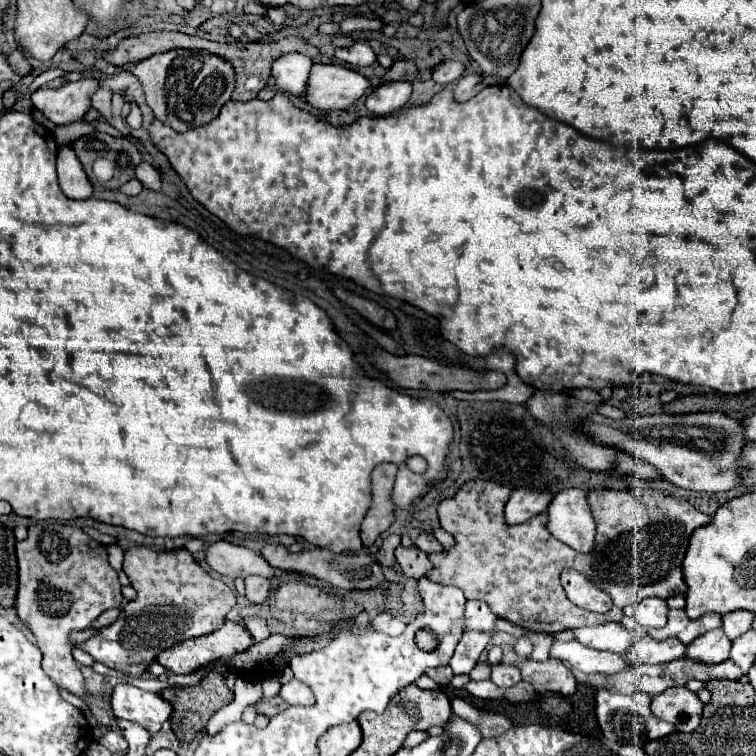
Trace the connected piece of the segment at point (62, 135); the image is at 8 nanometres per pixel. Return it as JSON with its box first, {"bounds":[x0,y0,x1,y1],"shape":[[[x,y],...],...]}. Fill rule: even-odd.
{"bounds":[53,120,94,144],"shape":[[[77,120],[77,122],[69,122],[69,124],[63,124],[63,126],[57,126],[53,134],[55,134],[59,144],[71,144],[71,142],[75,142],[75,138],[91,134],[94,130],[89,122]]]}

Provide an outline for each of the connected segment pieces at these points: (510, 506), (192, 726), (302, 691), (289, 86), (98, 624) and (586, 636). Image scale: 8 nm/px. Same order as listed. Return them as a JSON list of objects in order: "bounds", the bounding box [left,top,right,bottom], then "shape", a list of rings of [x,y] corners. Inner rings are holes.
[{"bounds":[505,488,553,524],"shape":[[[529,488],[515,490],[505,506],[507,524],[521,524],[545,512],[551,498],[553,494],[549,494],[549,490],[529,490]]]},{"bounds":[161,672,233,742],"shape":[[[217,672],[207,674],[207,678],[195,688],[167,688],[161,696],[171,700],[175,706],[171,722],[173,732],[181,742],[191,742],[201,730],[205,730],[207,720],[233,700],[233,692],[227,688],[225,678]]]},{"bounds":[279,678,315,706],"shape":[[[293,678],[291,682],[287,682],[287,684],[281,686],[279,696],[281,696],[285,702],[289,702],[291,706],[311,706],[311,704],[315,702],[315,696],[313,696],[311,688],[305,686],[303,682],[295,680],[295,678]]]},{"bounds":[271,54,313,96],"shape":[[[283,54],[281,58],[277,58],[271,66],[271,76],[275,78],[275,84],[291,94],[291,96],[301,96],[305,86],[307,86],[307,78],[309,78],[309,70],[311,70],[313,62],[303,56],[303,54]]]},{"bounds":[91,608,121,630],"shape":[[[109,608],[109,610],[105,610],[105,614],[101,614],[101,618],[93,620],[93,626],[91,626],[91,628],[99,630],[99,628],[103,628],[103,626],[109,626],[109,624],[113,624],[113,622],[117,620],[119,612],[121,612],[119,608]]]},{"bounds":[575,622,633,652],"shape":[[[617,622],[577,628],[575,636],[583,646],[589,646],[595,650],[609,650],[609,652],[629,650],[629,646],[633,642],[633,634]]]}]

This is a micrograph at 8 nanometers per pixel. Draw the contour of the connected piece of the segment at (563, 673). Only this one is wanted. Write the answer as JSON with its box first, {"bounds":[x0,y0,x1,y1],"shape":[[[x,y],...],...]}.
{"bounds":[515,658,577,696],"shape":[[[527,658],[515,666],[519,668],[523,682],[529,682],[537,692],[557,692],[569,696],[577,690],[571,668],[567,668],[561,660],[549,658],[545,662],[535,662]]]}

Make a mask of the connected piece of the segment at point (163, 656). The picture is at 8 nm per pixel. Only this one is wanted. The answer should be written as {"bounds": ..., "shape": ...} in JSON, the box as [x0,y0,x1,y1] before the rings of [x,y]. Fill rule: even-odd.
{"bounds":[157,622,253,674],"shape":[[[225,622],[217,632],[211,632],[207,636],[199,636],[199,638],[191,638],[191,640],[185,640],[185,642],[179,642],[175,644],[173,648],[167,648],[159,654],[157,662],[161,666],[165,666],[167,670],[171,670],[173,674],[189,674],[201,666],[207,666],[215,660],[225,660],[225,658],[231,658],[243,650],[247,650],[249,646],[253,644],[253,638],[251,634],[247,632],[247,628],[243,624],[237,624],[237,622]]]}

